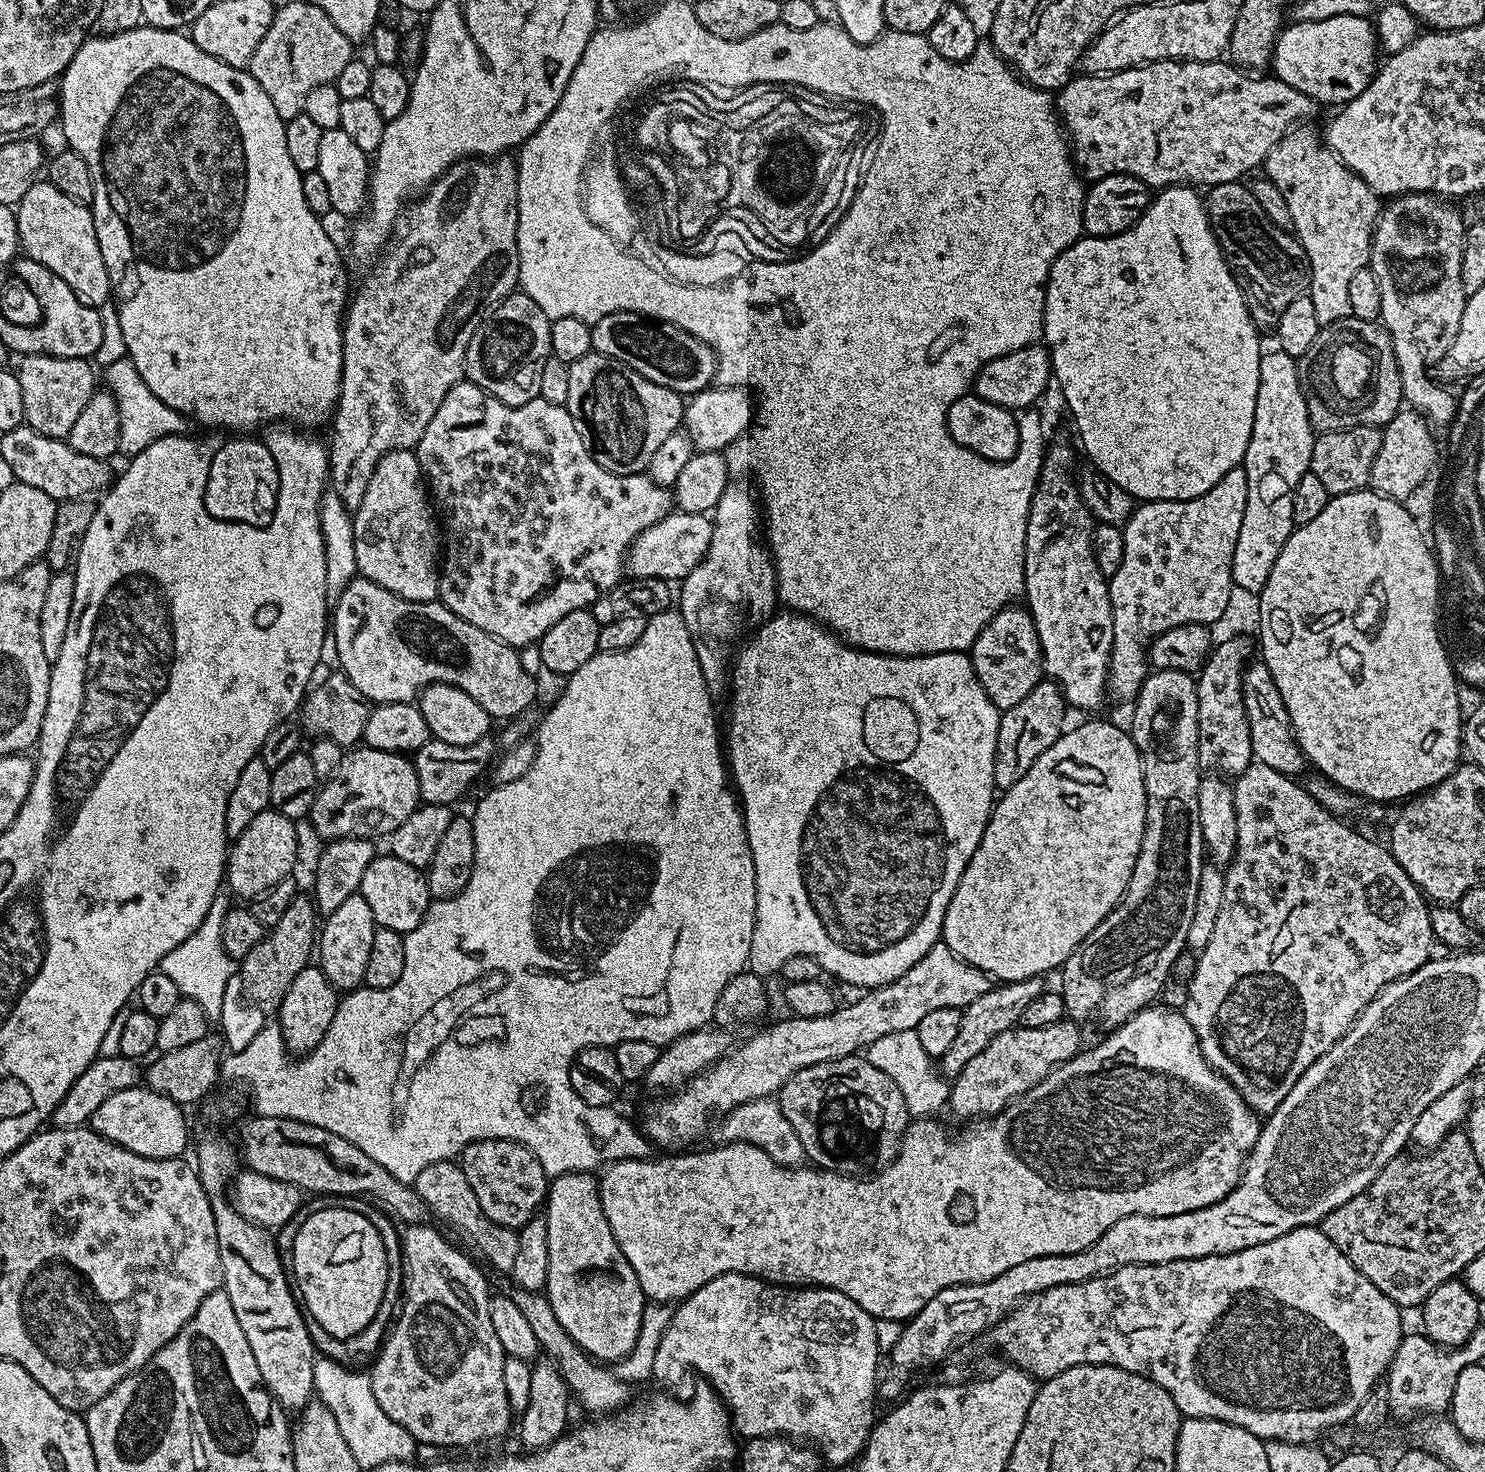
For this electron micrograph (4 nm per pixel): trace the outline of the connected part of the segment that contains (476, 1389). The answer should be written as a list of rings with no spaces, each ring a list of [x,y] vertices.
[[[427,1223],[410,1224],[403,1229],[400,1238],[400,1254],[404,1257],[404,1287],[402,1289],[402,1307],[394,1320],[394,1327],[387,1333],[386,1339],[375,1357],[376,1365],[370,1369],[374,1398],[378,1398],[378,1406],[386,1410],[398,1426],[402,1426],[421,1445],[437,1444],[440,1448],[468,1448],[471,1444],[480,1444],[483,1440],[496,1440],[508,1428],[508,1423],[514,1420],[514,1413],[506,1398],[506,1382],[502,1378],[504,1361],[506,1359],[502,1350],[502,1342],[498,1342],[498,1334],[494,1334],[494,1326],[490,1326],[490,1310],[488,1302],[490,1291],[484,1276],[472,1265],[468,1256],[463,1256],[446,1237],[434,1229],[428,1228]]]

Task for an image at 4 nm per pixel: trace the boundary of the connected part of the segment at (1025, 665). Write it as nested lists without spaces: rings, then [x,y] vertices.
[[[1009,606],[994,614],[994,618],[990,618],[982,634],[978,634],[978,638],[973,642],[970,655],[978,682],[982,682],[982,690],[990,698],[990,702],[994,702],[994,706],[1001,710],[1018,706],[1018,702],[1022,702],[1022,698],[1026,698],[1026,694],[1030,694],[1030,690],[1034,690],[1034,686],[1042,679],[1044,659],[1040,653],[1040,643],[1034,630],[1032,615],[1028,613],[1027,607]]]

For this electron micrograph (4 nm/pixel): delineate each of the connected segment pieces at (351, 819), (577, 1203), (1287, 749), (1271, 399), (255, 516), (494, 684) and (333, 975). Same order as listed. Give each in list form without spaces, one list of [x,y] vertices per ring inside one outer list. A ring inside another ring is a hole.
[[[356,746],[342,758],[332,776],[319,785],[316,800],[312,804],[310,821],[312,820],[313,830],[324,842],[341,840],[347,836],[357,836],[363,840],[377,838],[376,836],[388,838],[394,830],[398,830],[398,826],[402,826],[402,822],[406,822],[406,818],[410,818],[410,814],[420,803],[416,766],[407,755]]]
[[[587,1172],[555,1177],[548,1185],[546,1219],[550,1266],[543,1291],[554,1308],[554,1318],[593,1360],[624,1360],[636,1345],[646,1297],[610,1230],[610,1222],[606,1222],[597,1177]]]
[[[1252,662],[1245,668],[1242,698],[1246,706],[1246,718],[1250,722],[1253,757],[1259,763],[1270,766],[1270,770],[1278,770],[1283,776],[1299,777],[1299,772],[1306,768],[1304,752],[1292,732],[1290,714],[1286,714],[1282,694],[1278,694],[1278,686],[1274,686],[1274,678],[1270,678],[1270,670],[1263,662]]]
[[[1279,350],[1265,351],[1258,370],[1254,426],[1242,465],[1246,470],[1248,497],[1232,559],[1232,583],[1239,591],[1241,588],[1244,592],[1258,594],[1263,590],[1270,570],[1274,570],[1274,562],[1278,562],[1278,554],[1282,554],[1282,546],[1294,530],[1291,494],[1294,486],[1298,486],[1298,478],[1312,467],[1310,450],[1316,441],[1313,432],[1297,357]]]
[[[254,436],[230,439],[217,447],[211,460],[206,490],[203,492],[204,508],[215,520],[265,528],[273,520],[277,504],[277,490],[280,488],[277,464],[265,441],[258,441]]]
[[[357,575],[342,594],[335,597],[330,612],[330,635],[338,642],[339,671],[361,692],[365,700],[373,705],[407,704],[415,701],[421,691],[431,684],[449,684],[474,698],[489,716],[499,718],[519,717],[536,700],[537,681],[526,670],[522,670],[520,653],[511,644],[504,644],[498,638],[470,626],[458,614],[436,600],[418,602],[395,596],[390,590],[378,586],[365,576]]]
[[[358,894],[346,898],[346,902],[342,902],[342,906],[338,906],[338,910],[331,912],[323,921],[318,932],[318,966],[333,988],[355,990],[364,984],[366,962],[370,959],[370,945],[374,942],[377,927],[366,898]]]

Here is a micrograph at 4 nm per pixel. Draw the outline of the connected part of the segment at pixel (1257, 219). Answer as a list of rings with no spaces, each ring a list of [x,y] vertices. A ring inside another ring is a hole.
[[[1247,183],[1211,185],[1206,192],[1206,207],[1212,233],[1242,290],[1250,318],[1257,329],[1276,329],[1286,306],[1307,293],[1310,265],[1306,250],[1291,231],[1270,222]]]

